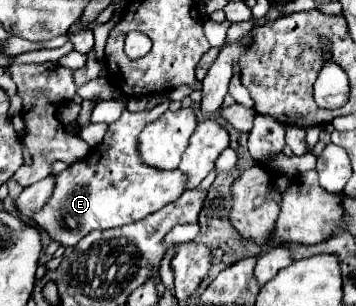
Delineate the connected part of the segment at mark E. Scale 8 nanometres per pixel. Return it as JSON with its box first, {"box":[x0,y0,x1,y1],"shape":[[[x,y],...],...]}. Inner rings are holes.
{"box":[32,102,186,248],"shape":[[[168,102],[136,114],[124,110],[122,116],[108,126],[104,140],[94,146],[82,162],[74,162],[64,172],[54,174],[54,194],[42,210],[32,214],[32,224],[50,234],[50,238],[64,248],[70,248],[92,230],[108,230],[138,222],[180,198],[186,186],[186,176],[180,174],[180,170],[154,170],[142,164],[136,150],[142,128],[148,122],[158,120],[166,110]]]}

